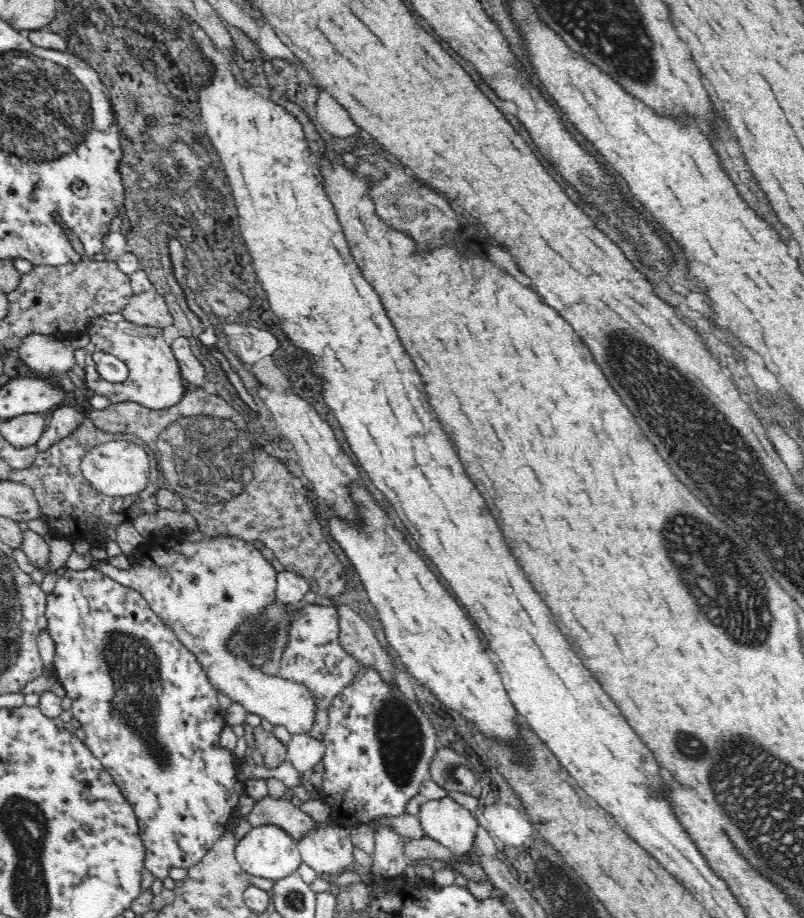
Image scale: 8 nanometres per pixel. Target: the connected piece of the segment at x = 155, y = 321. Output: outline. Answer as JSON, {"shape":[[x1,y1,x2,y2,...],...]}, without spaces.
{"shape":[[153,289,134,294,120,313,126,320,140,326,163,329,174,322,164,296]]}

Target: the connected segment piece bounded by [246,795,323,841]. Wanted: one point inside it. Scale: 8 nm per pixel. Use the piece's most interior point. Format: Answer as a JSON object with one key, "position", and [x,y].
{"position":[267,811]}

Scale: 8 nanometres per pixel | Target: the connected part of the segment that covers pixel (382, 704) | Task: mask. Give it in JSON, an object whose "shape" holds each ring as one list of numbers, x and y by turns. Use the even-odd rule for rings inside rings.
{"shape":[[362,665,363,669,357,674,357,677,353,680,353,683,340,691,334,700,332,700,328,714,328,730,324,734,324,745,326,746,326,753,323,757,322,762,324,763,325,772,323,774,324,779,324,795,328,798,324,798,324,802,328,804,330,808,330,818,332,818,331,825,344,827,347,830,353,826,359,824,366,824,372,827,376,827,382,819,386,817,393,817,394,815,401,815,405,813,406,803,420,790,420,785,424,781,431,779,429,772,430,764,434,755,436,754,436,741,437,741,437,730,434,729,432,720,428,717,428,714,424,712,418,701,409,700,406,698,406,694,398,692,396,683,386,683,380,673,374,669,374,667,368,667]]}

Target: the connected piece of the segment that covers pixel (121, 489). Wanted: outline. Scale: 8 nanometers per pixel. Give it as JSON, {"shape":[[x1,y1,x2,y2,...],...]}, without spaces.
{"shape":[[110,441,99,444,86,452,81,462,83,475,92,482,93,487,112,497,138,494,146,488,150,462,142,447,130,441]]}

